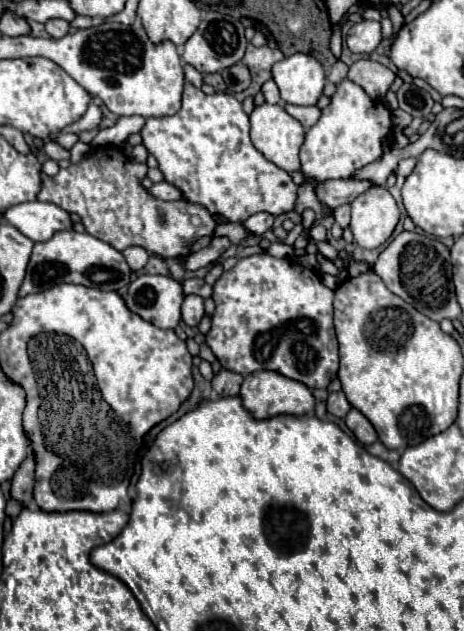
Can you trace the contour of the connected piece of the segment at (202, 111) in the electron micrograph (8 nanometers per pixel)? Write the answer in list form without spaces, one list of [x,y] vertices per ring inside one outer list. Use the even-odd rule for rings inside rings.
[[[186,82],[182,94],[182,108],[174,116],[148,118],[140,134],[144,138],[142,144],[148,148],[150,154],[156,156],[166,182],[180,188],[184,200],[202,204],[204,208],[208,208],[210,214],[220,214],[230,222],[244,222],[258,212],[270,212],[274,216],[280,216],[284,212],[294,210],[298,186],[292,182],[288,172],[268,162],[254,148],[250,140],[248,114],[242,110],[242,104],[232,94],[216,92],[208,96],[200,88]]]

